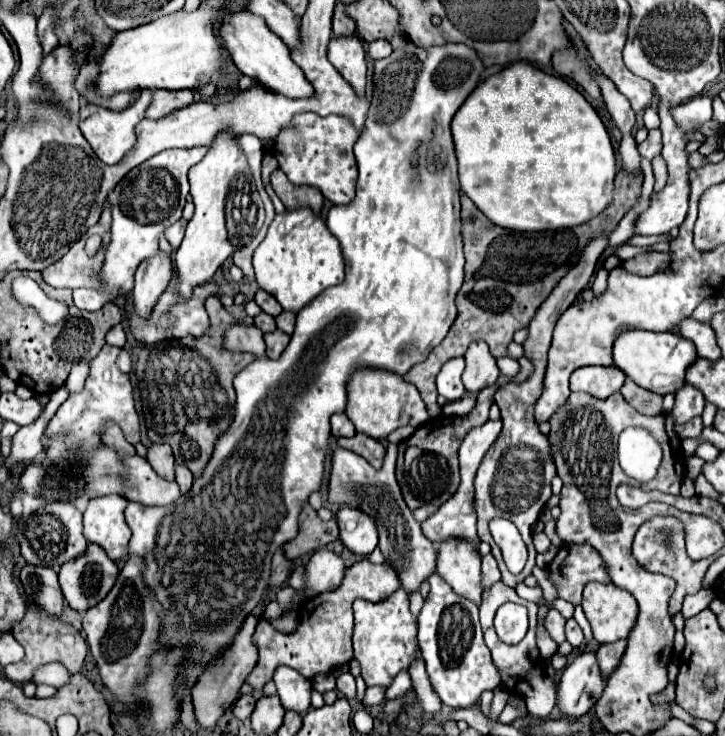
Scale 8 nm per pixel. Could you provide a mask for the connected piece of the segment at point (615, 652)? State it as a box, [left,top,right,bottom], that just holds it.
[597,640,627,678]

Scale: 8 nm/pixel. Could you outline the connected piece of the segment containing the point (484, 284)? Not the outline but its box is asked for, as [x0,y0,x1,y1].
[405,170,643,418]

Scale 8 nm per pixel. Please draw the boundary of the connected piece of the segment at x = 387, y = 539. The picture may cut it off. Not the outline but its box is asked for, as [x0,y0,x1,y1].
[329,444,437,592]

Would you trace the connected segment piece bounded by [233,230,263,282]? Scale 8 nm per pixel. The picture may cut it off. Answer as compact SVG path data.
M263 230L259 232L259 236L255 236L253 238L253 242L251 244L247 244L245 248L239 248L235 254L233 254L233 262L243 270L243 280L245 282L255 282L255 274L253 274L253 266L251 266L251 254L253 254L253 250L257 248L257 244L261 242L261 238L263 238Z

